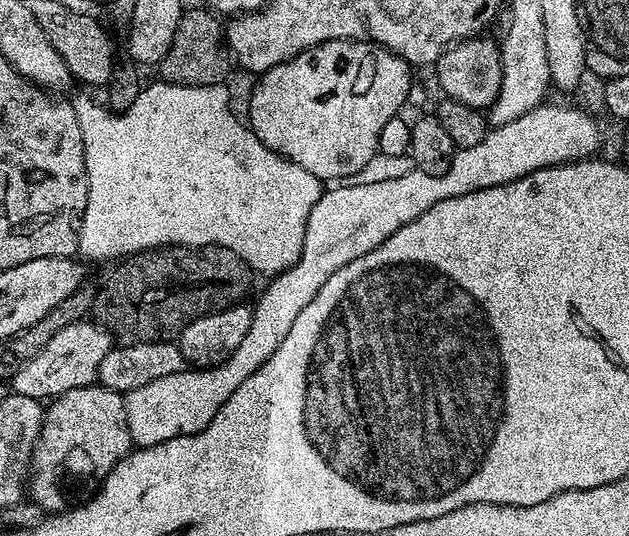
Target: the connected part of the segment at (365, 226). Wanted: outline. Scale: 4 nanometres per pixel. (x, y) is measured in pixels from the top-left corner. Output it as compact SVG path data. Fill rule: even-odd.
M543 101L535 109L523 113L523 117L515 117L513 121L498 123L486 130L483 141L479 145L463 147L453 152L453 160L442 175L432 175L422 171L411 169L395 181L375 181L375 185L347 185L346 187L330 186L320 197L317 204L311 209L309 220L305 226L303 237L303 249L301 256L292 265L281 272L280 275L270 278L265 287L265 292L258 297L253 307L253 324L247 329L247 337L243 337L243 345L231 353L227 361L223 361L218 367L202 367L200 369L186 369L179 373L170 373L167 377L159 377L155 381L147 381L147 385L139 385L139 389L128 392L125 395L125 408L127 409L127 429L131 433L134 444L137 447L150 447L159 445L163 441L171 441L171 437L183 437L194 435L207 425L211 425L215 413L223 409L223 405L283 345L283 337L291 333L291 325L295 325L295 317L303 313L303 308L315 298L315 293L323 289L324 283L329 280L331 273L339 273L343 265L351 265L355 257L363 257L363 253L371 253L391 233L403 229L411 221L415 221L431 205L435 205L444 199L459 197L463 193L471 193L479 189L491 189L495 185L510 183L516 179L522 179L527 173L535 173L544 167L554 167L560 163L571 163L578 159L588 159L598 154L597 146L601 143L601 127L581 107L572 107L569 103L549 103Z

